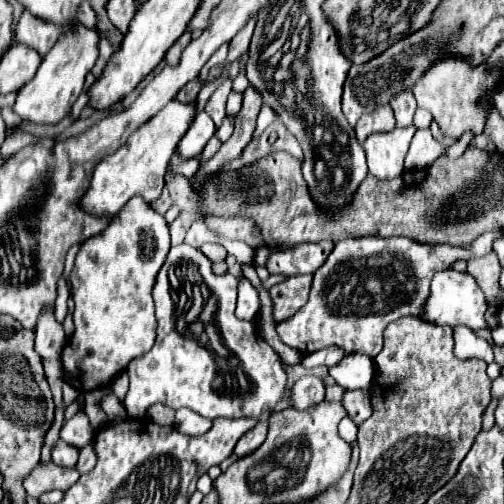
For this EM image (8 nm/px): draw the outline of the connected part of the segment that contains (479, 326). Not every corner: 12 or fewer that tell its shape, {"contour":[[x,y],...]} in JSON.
{"contour":[[437,272],[423,320],[489,330],[471,274]]}

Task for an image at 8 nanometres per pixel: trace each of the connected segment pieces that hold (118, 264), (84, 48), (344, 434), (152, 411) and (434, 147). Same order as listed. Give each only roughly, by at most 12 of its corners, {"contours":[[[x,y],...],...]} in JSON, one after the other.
{"contours":[[[133,198],[71,270],[65,382],[91,392],[155,342],[169,228]],[[63,32],[13,110],[57,124],[99,58],[99,34]],[[351,418],[339,422],[339,436],[357,442],[357,424]],[[151,406],[147,410],[151,422],[173,426],[175,410],[169,406]],[[417,130],[405,158],[405,170],[421,170],[445,154],[429,130]]]}

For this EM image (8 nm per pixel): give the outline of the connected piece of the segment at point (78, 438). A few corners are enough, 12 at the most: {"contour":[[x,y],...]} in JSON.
{"contour":[[85,412],[63,424],[61,440],[83,448],[93,442]]}

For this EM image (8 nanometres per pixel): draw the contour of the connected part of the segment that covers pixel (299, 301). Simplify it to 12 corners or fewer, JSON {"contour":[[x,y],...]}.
{"contour":[[311,274],[269,290],[273,316],[285,322],[309,298]]}

